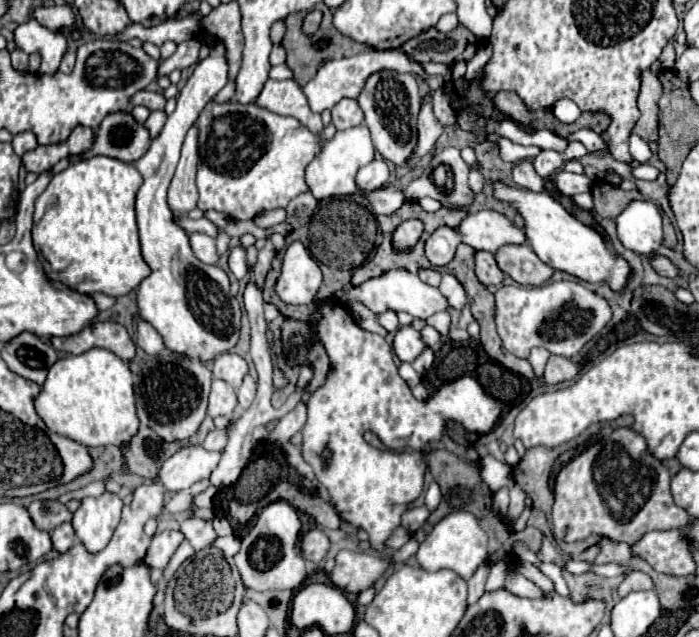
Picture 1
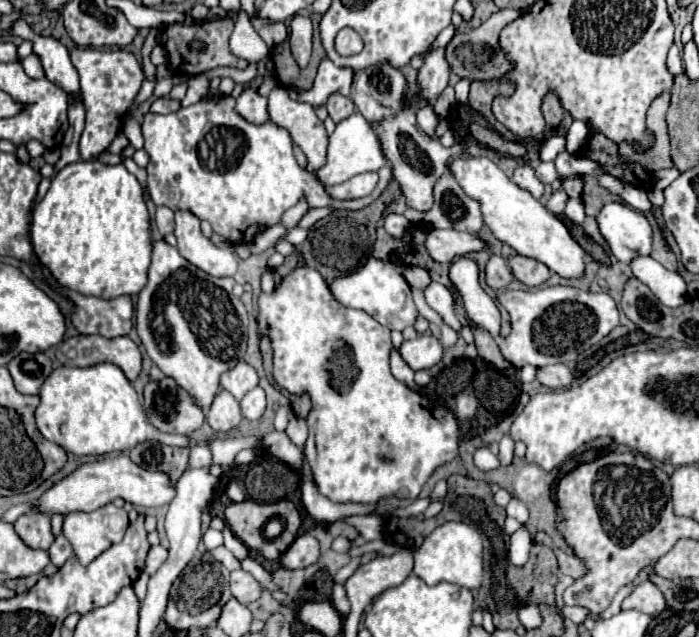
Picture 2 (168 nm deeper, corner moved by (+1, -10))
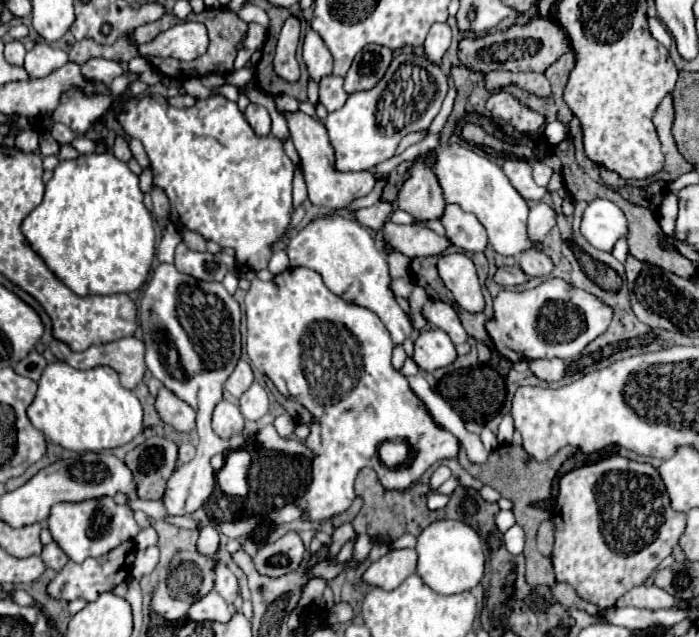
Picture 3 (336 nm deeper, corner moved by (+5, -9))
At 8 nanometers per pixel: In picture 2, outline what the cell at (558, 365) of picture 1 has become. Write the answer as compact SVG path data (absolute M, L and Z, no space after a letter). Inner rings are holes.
M552 364L552 366L544 366L544 368L538 368L538 374L536 374L538 382L544 384L546 388L568 388L574 380L570 368L566 364Z

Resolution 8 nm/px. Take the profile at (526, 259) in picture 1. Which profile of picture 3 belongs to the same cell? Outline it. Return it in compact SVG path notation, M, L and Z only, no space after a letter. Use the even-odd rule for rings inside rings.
M530 249L518 255L518 265L520 269L528 275L528 277L542 277L542 275L550 275L554 265L550 261L550 257L544 251L538 249Z

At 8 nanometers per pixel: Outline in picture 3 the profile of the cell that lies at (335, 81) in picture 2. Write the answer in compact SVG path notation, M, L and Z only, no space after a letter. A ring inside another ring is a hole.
M312 29L306 33L306 39L304 39L304 63L308 67L310 77L316 83L320 83L320 79L324 79L332 73L330 51L326 49L320 35L314 33Z

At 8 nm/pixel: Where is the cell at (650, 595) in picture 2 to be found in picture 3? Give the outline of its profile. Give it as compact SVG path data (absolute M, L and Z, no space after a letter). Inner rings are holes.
M642 583L634 589L630 589L626 595L622 595L616 601L616 607L638 607L638 609L670 609L674 607L674 597L666 593L664 589Z

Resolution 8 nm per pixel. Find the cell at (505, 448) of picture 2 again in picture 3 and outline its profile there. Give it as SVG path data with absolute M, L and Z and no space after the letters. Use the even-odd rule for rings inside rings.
M506 415L498 427L498 443L500 445L510 445L512 443L512 435L514 435L514 425L512 425L512 417Z

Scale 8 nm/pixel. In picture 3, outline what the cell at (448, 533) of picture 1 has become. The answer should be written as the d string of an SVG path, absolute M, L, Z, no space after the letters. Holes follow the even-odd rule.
M444 519L428 525L418 537L416 553L418 553L416 573L436 593L452 595L452 593L470 591L480 583L484 575L484 553L480 537L470 525L464 525L462 521Z

